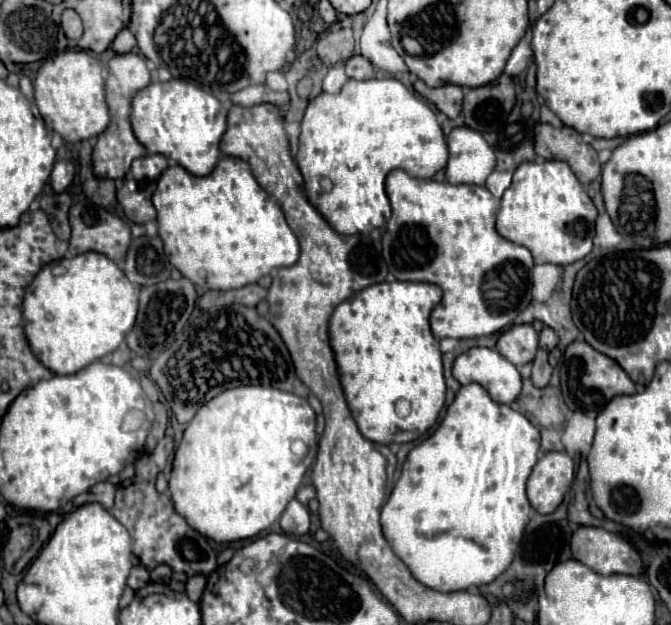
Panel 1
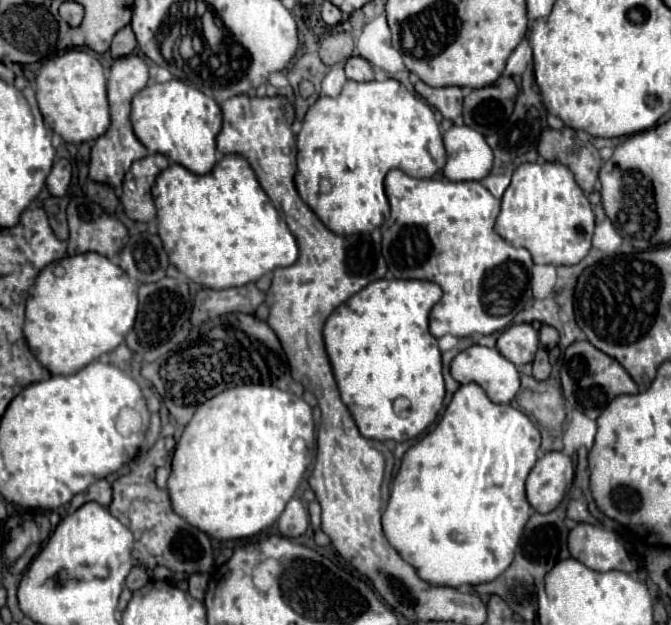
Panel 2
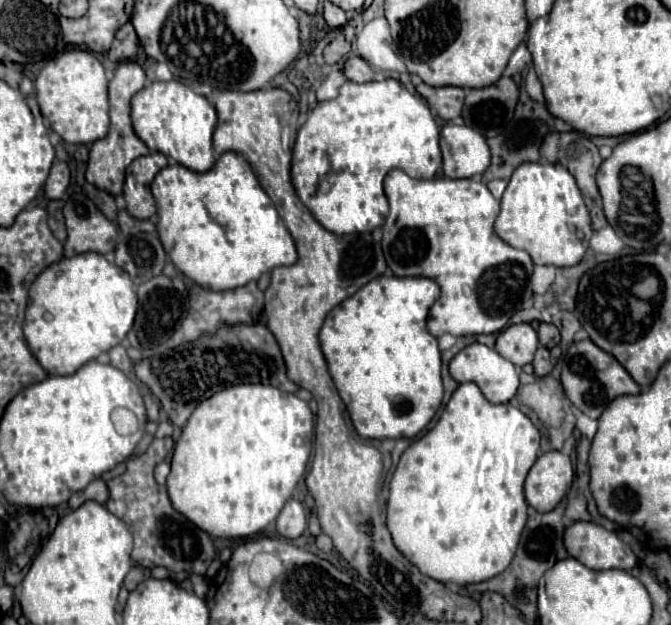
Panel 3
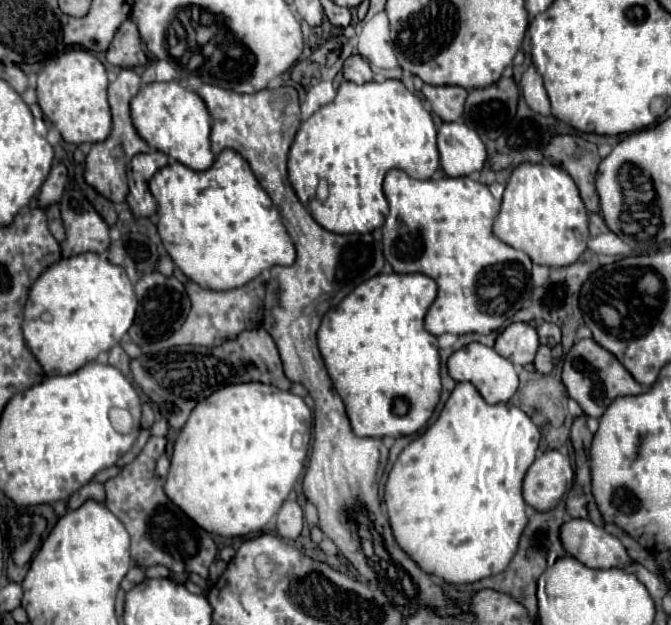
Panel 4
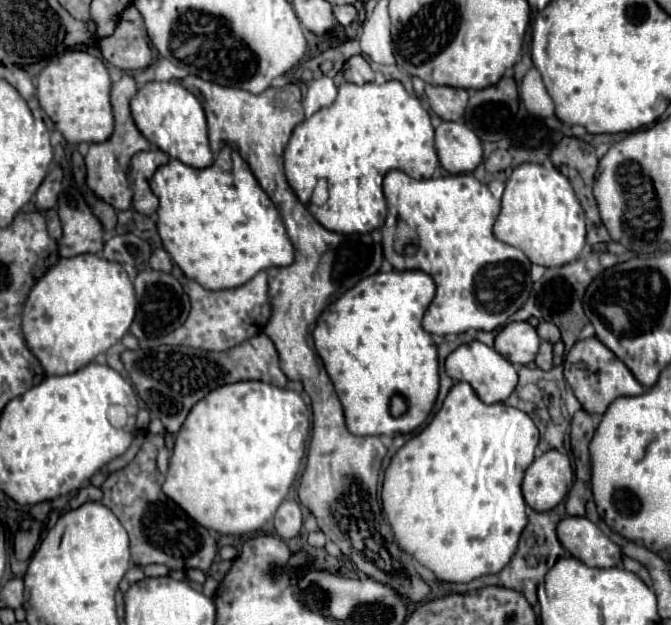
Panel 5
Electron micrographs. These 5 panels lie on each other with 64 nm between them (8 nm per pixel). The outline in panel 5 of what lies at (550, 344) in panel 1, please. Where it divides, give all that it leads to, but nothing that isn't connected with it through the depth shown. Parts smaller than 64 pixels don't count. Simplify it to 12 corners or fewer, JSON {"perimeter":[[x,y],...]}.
{"perimeter":[[540,322],[542,342],[560,342],[560,330],[552,322]]}

